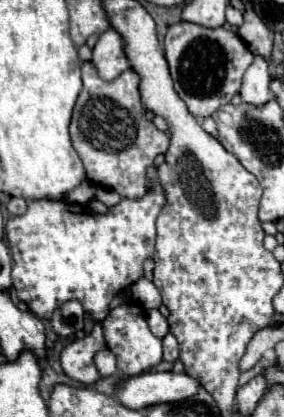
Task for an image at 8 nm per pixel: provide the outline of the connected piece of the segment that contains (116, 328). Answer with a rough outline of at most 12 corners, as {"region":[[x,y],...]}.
{"region":[[116,306],[102,322],[118,372],[136,376],[162,362],[144,312]]}

